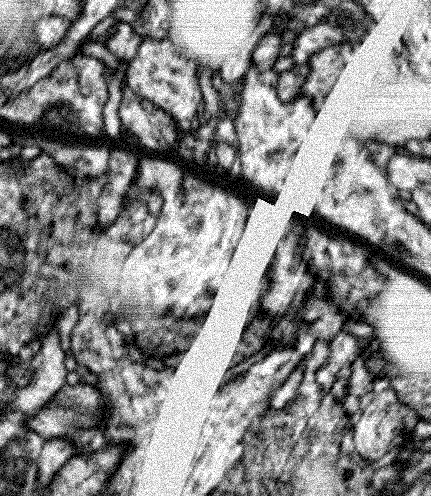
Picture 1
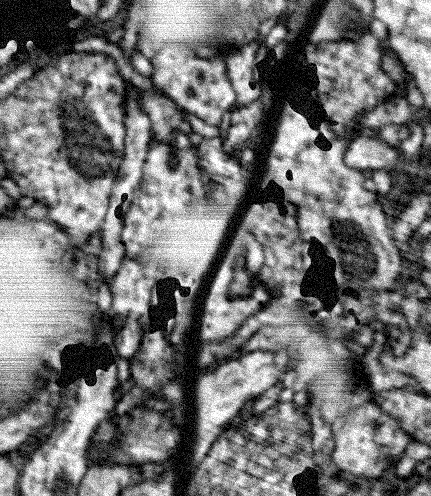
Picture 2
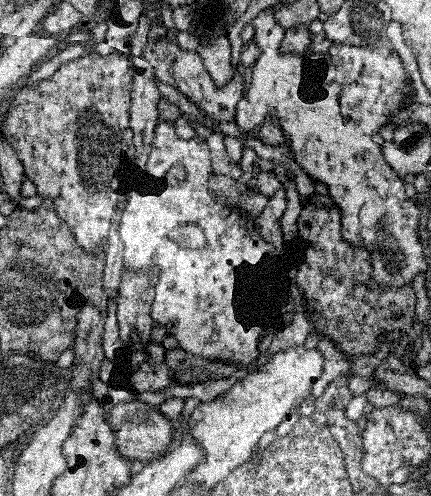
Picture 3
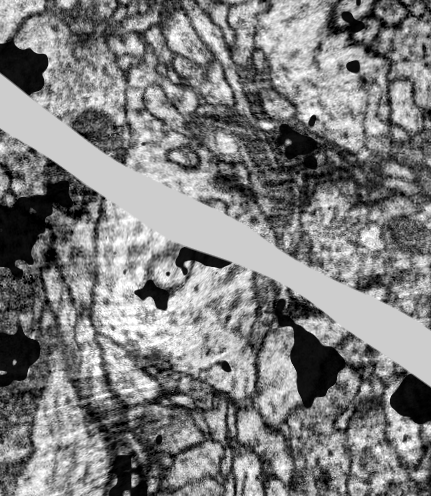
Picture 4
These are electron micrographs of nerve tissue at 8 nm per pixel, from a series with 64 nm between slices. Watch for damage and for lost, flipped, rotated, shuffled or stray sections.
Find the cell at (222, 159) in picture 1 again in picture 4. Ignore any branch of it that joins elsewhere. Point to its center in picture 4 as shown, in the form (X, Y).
(275, 106)

